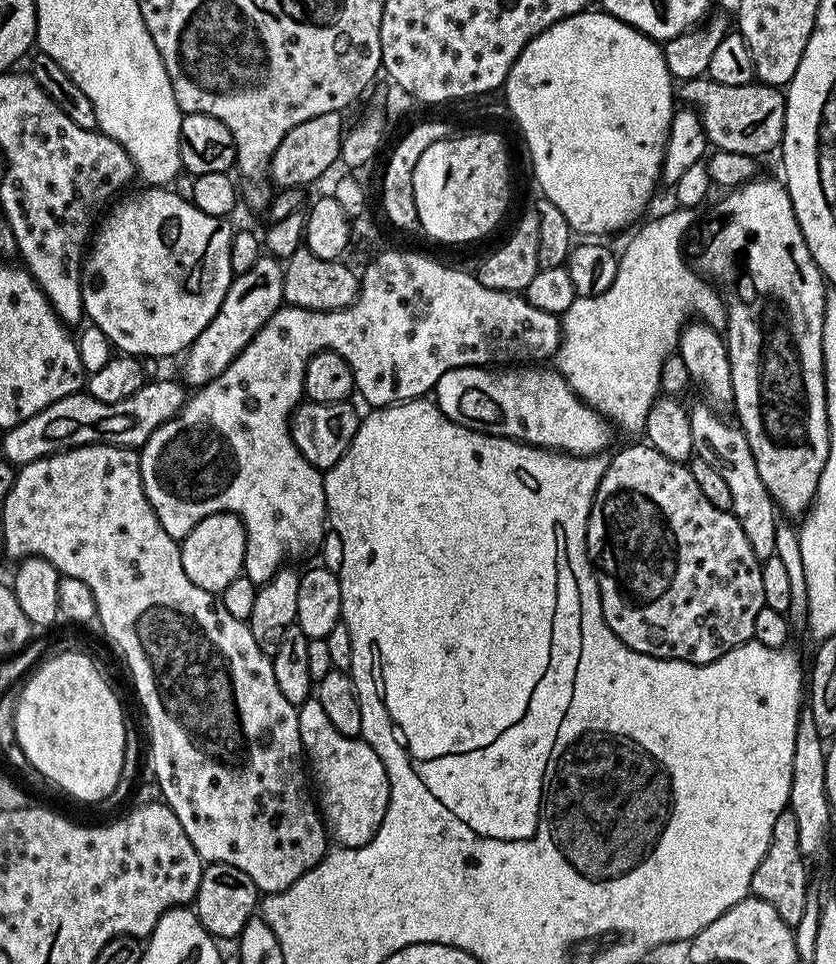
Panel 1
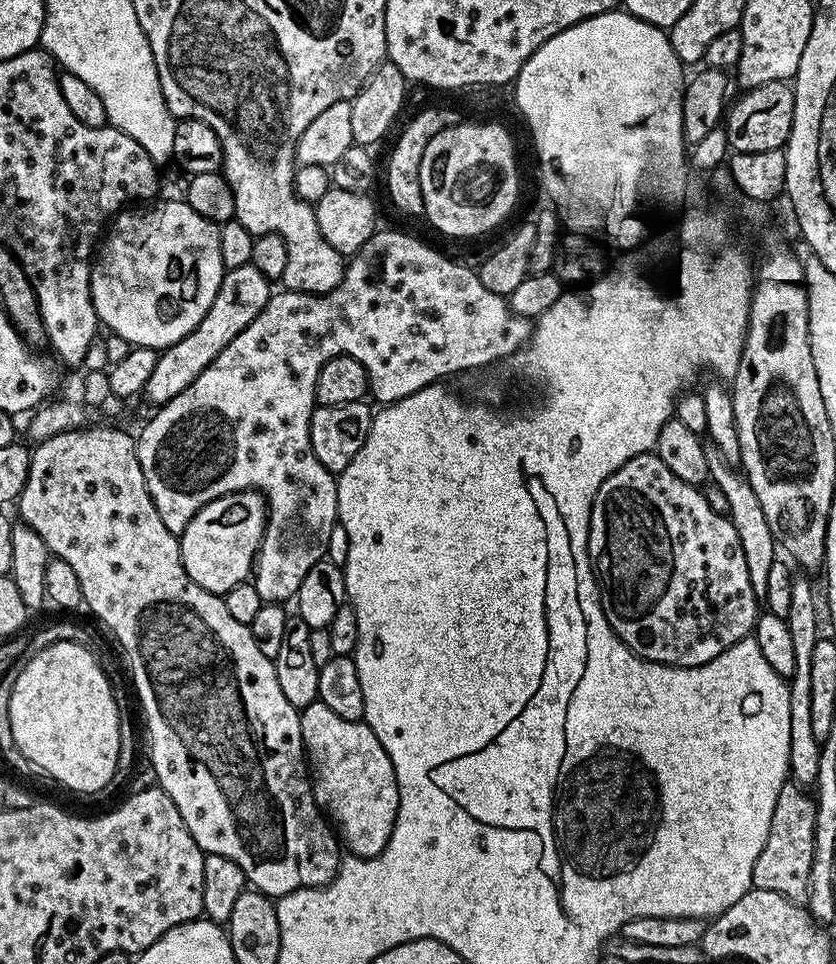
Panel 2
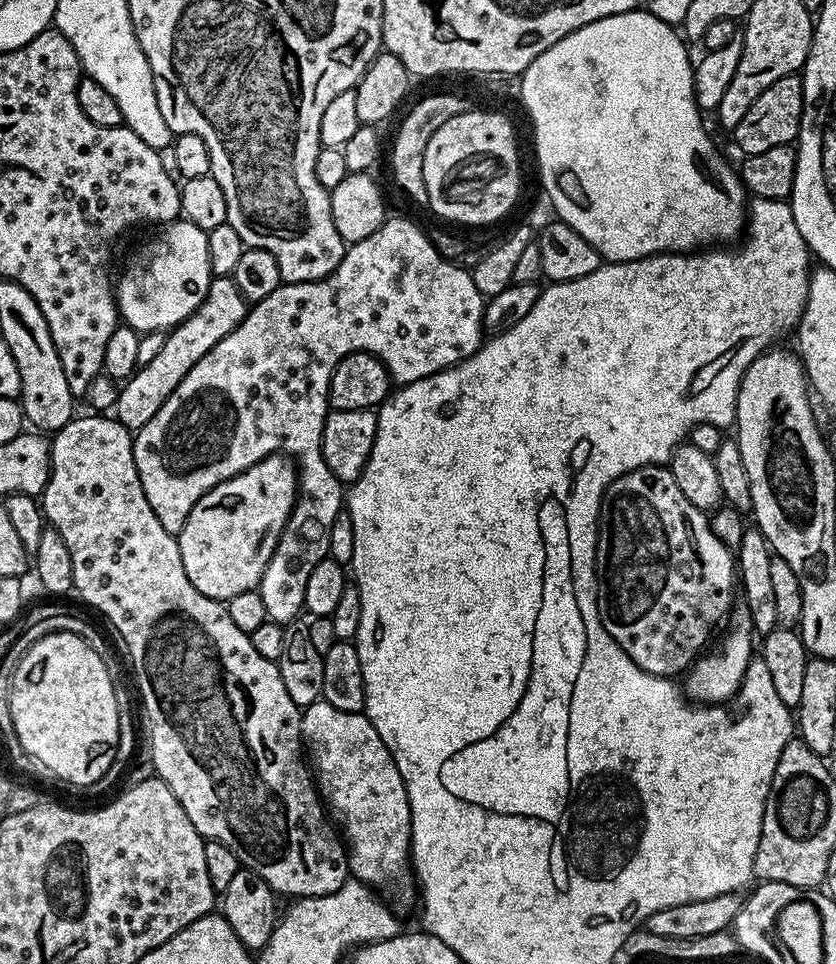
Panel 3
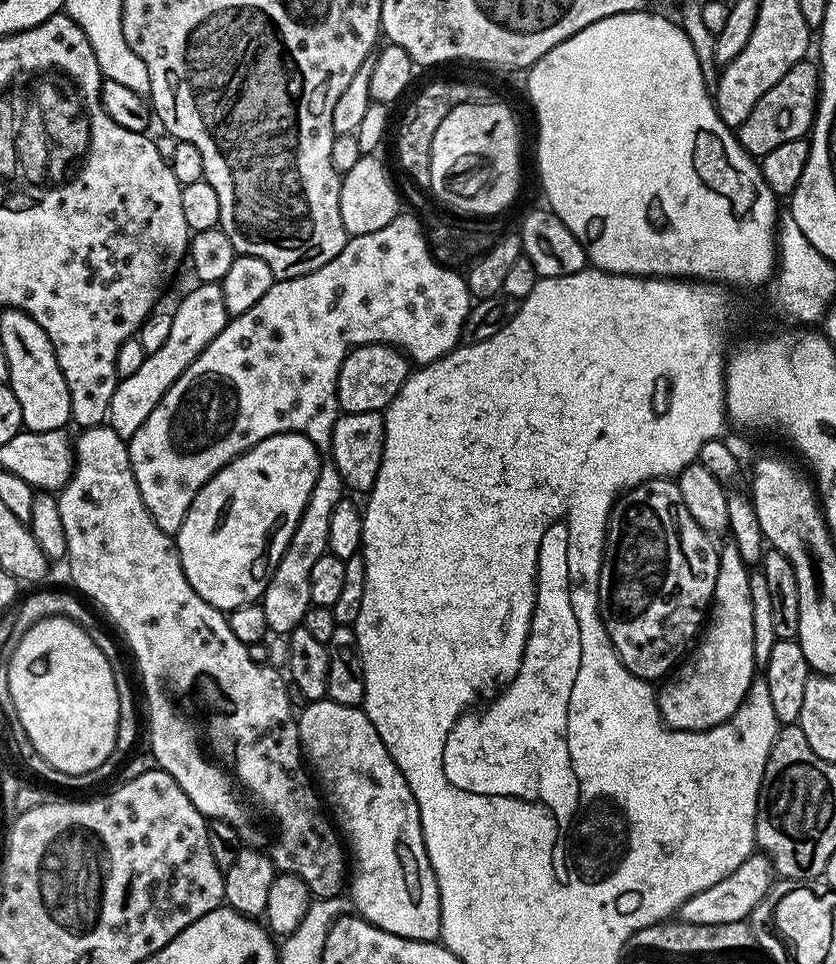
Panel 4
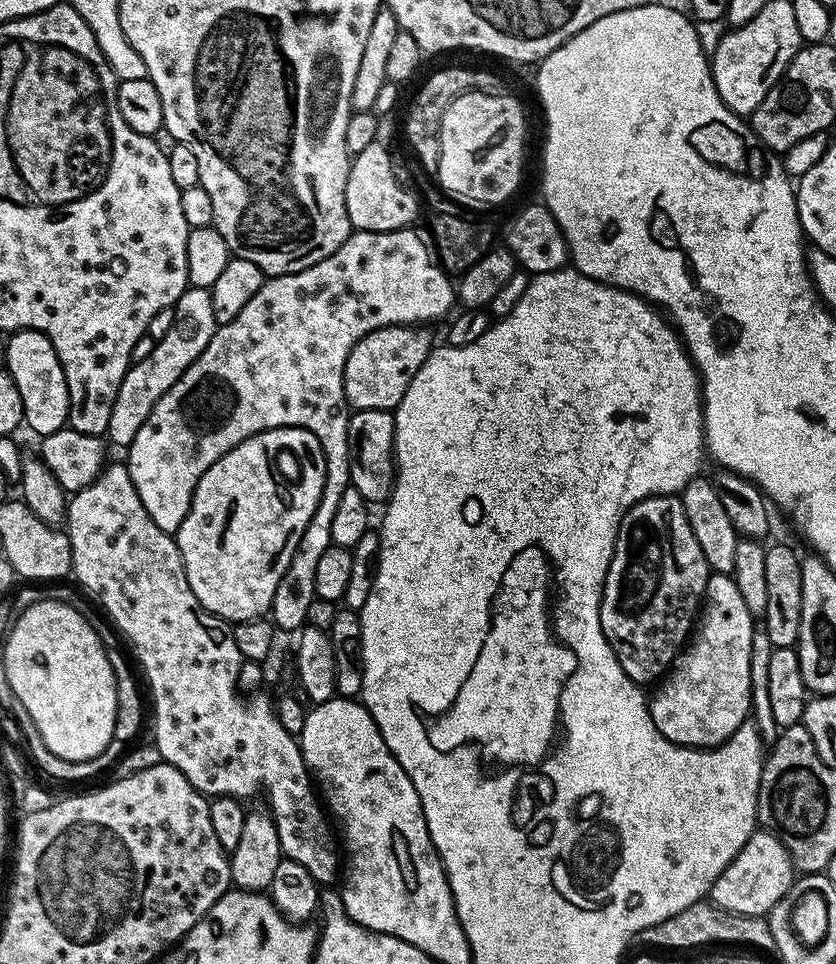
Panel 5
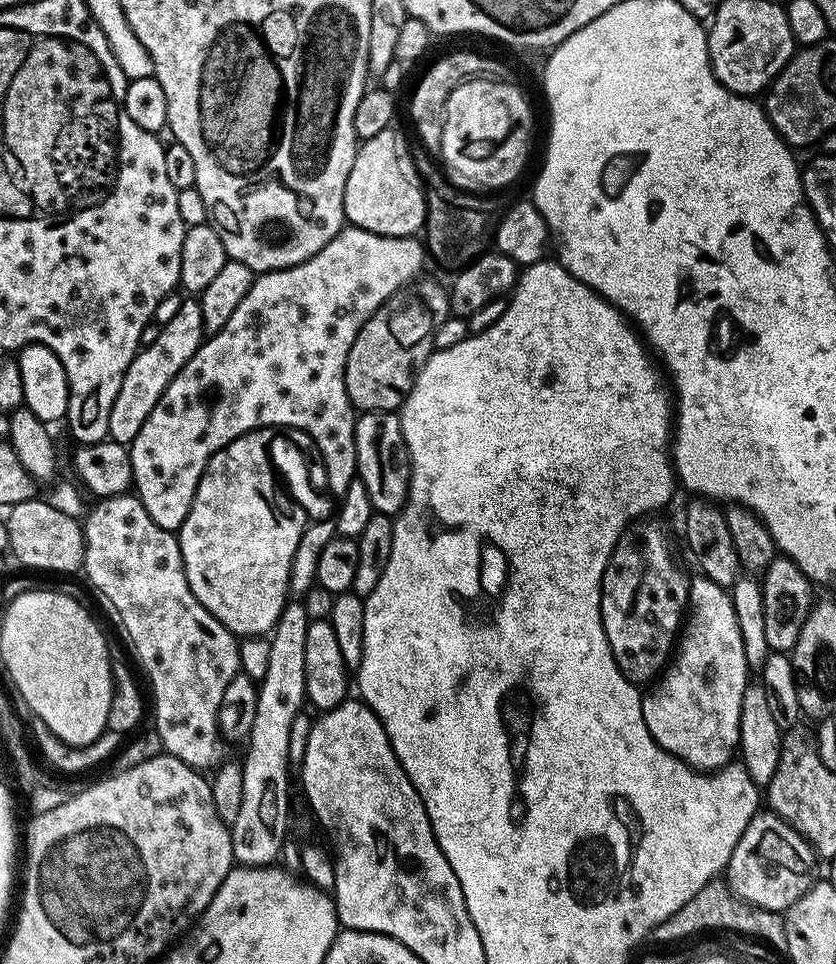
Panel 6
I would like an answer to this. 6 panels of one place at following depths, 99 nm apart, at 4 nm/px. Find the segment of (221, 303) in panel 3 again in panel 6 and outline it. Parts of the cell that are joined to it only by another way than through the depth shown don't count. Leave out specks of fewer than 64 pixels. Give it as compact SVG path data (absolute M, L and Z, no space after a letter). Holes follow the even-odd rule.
M184 298L178 314L170 322L159 325L160 333L150 345L141 347L136 357L130 362L126 374L122 378L122 390L118 390L118 398L114 402L114 410L110 414L109 437L117 440L119 444L131 445L132 440L142 430L146 418L150 418L150 410L162 398L166 386L194 358L206 339L200 301L196 298Z

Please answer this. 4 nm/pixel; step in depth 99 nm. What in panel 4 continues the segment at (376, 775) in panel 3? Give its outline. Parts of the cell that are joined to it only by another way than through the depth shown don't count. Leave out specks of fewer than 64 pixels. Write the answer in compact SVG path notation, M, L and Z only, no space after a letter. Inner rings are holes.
M327 698L311 701L307 707L308 709L302 714L299 713L298 716L298 723L300 725L300 746L318 784L318 779L320 779L321 785L319 784L319 787L322 789L322 792L322 787L324 787L325 793L323 792L323 795L326 797L327 807L330 809L335 823L338 825L339 831L346 841L347 851L350 853L350 888L352 884L352 896L350 895L351 907L355 909L359 915L363 916L365 920L368 920L371 924L378 926L382 930L386 930L390 934L398 934L402 938L410 938L411 940L439 941L440 895L438 894L438 882L436 881L434 870L430 866L430 858L426 854L426 842L422 834L422 818L418 810L418 802L414 798L414 794L410 790L410 786L406 782L402 770L398 770L394 758L386 750L386 746L382 742L378 730L374 730L374 722L370 722L370 718L365 714L363 707L357 706L351 708L350 706L342 706L338 702L334 702Z

